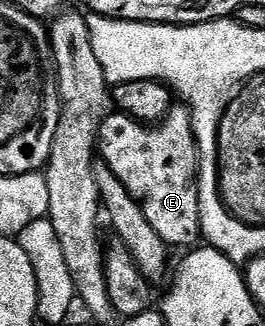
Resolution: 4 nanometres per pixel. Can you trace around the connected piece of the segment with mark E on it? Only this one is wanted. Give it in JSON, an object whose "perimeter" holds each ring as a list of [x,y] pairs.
{"perimeter":[[[170,108],[159,126],[146,126],[124,114],[106,115],[101,124],[99,156],[142,208],[163,243],[185,250],[202,239],[197,189],[199,157],[188,108]]]}

